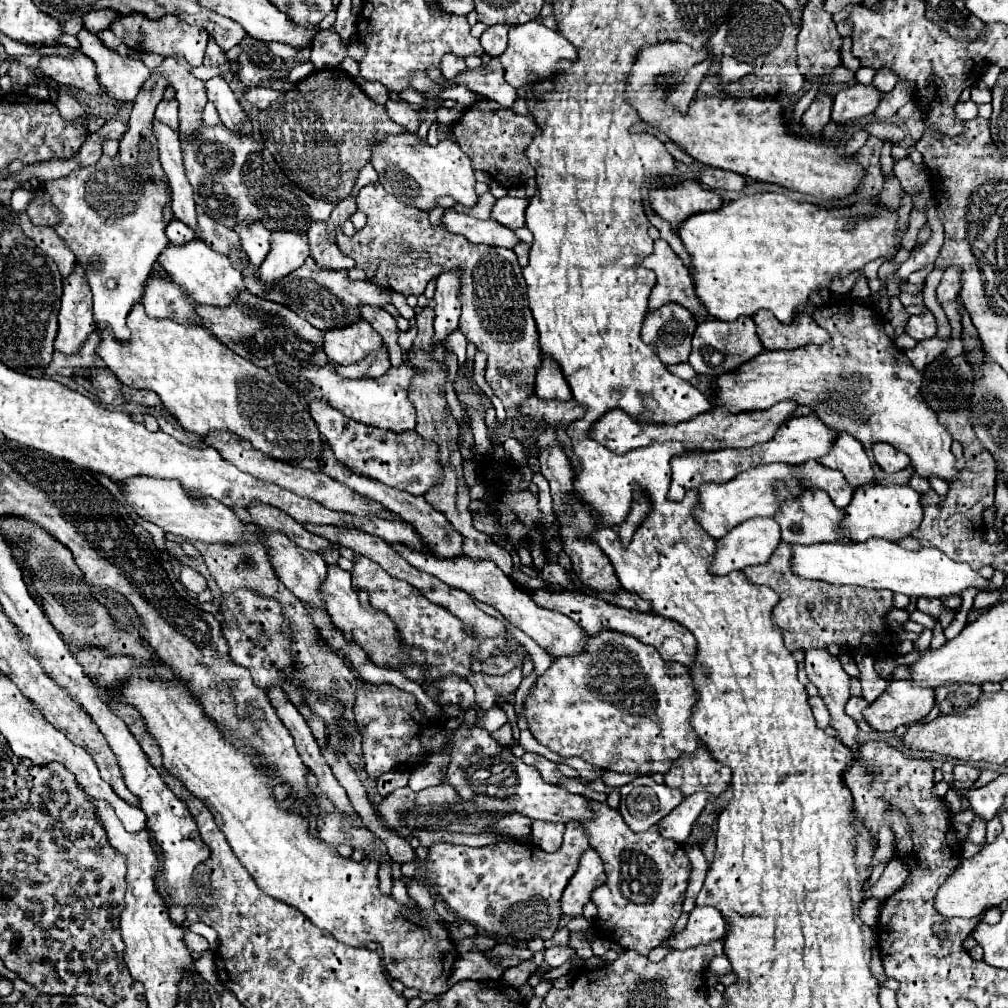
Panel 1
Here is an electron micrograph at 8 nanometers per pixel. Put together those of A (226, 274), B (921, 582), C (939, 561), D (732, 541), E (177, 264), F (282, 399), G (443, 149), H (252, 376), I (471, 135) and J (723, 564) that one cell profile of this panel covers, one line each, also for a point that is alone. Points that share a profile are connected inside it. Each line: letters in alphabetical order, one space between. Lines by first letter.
A E
B C
D J
F H
G
I

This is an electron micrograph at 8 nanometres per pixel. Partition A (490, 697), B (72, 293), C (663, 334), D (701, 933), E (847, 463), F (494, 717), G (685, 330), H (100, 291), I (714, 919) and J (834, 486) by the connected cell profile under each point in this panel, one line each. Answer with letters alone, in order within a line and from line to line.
A
B
C G
D I
E
F
H
J

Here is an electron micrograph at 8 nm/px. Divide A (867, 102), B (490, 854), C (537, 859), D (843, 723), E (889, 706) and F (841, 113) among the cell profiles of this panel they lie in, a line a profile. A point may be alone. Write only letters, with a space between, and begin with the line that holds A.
A F
B C
D
E

